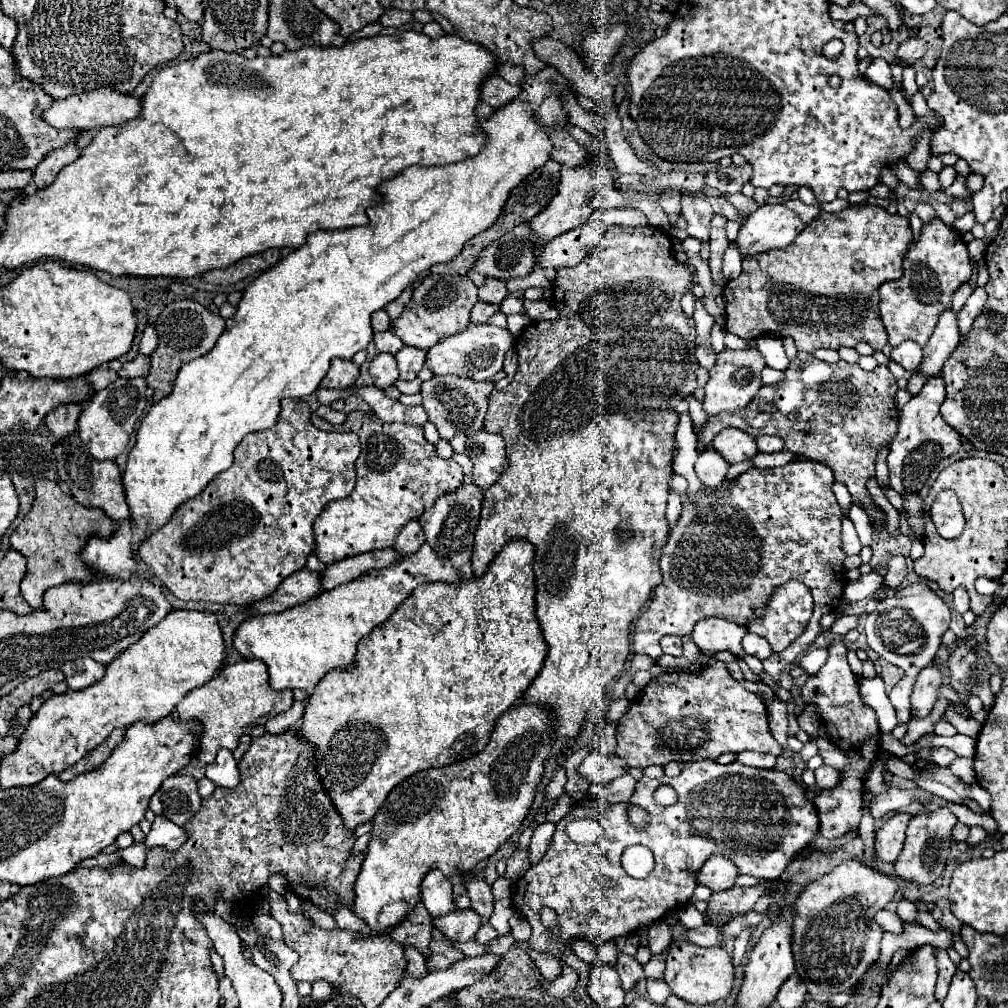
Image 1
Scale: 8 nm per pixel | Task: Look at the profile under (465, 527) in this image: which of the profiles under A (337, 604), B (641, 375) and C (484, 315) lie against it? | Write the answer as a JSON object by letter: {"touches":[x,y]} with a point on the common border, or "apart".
{"A":{"touches":[442,556]},"B":{"touches":[477,526]},"C":"apart"}

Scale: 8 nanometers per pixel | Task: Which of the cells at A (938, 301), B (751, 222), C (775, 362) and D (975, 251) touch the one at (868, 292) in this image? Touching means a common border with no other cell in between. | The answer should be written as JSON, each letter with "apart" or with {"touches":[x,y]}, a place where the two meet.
{"A":{"touches":[879,294]},"B":{"touches":[786,245]},"C":{"touches":[771,333]},"D":"apart"}

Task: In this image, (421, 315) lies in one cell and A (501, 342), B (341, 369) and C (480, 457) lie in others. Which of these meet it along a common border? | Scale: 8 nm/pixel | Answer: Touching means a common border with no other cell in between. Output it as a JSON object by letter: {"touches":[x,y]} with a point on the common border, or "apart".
{"A":{"touches":[447,336]},"B":"apart","C":"apart"}

